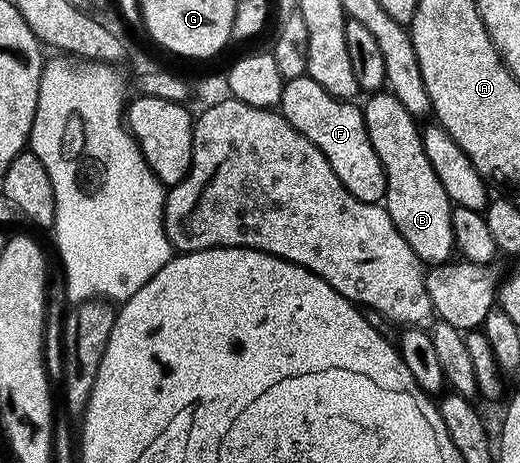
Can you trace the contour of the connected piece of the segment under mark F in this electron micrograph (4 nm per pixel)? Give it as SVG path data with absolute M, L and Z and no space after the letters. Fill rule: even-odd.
M303 76L285 79L280 113L296 132L302 133L326 157L332 172L336 172L336 176L344 184L344 188L352 192L352 196L356 196L362 202L381 203L386 196L386 173L380 164L380 156L372 144L370 133L366 131L365 113L359 107L357 110L354 105L353 101L332 96L324 87L316 84L316 80Z

